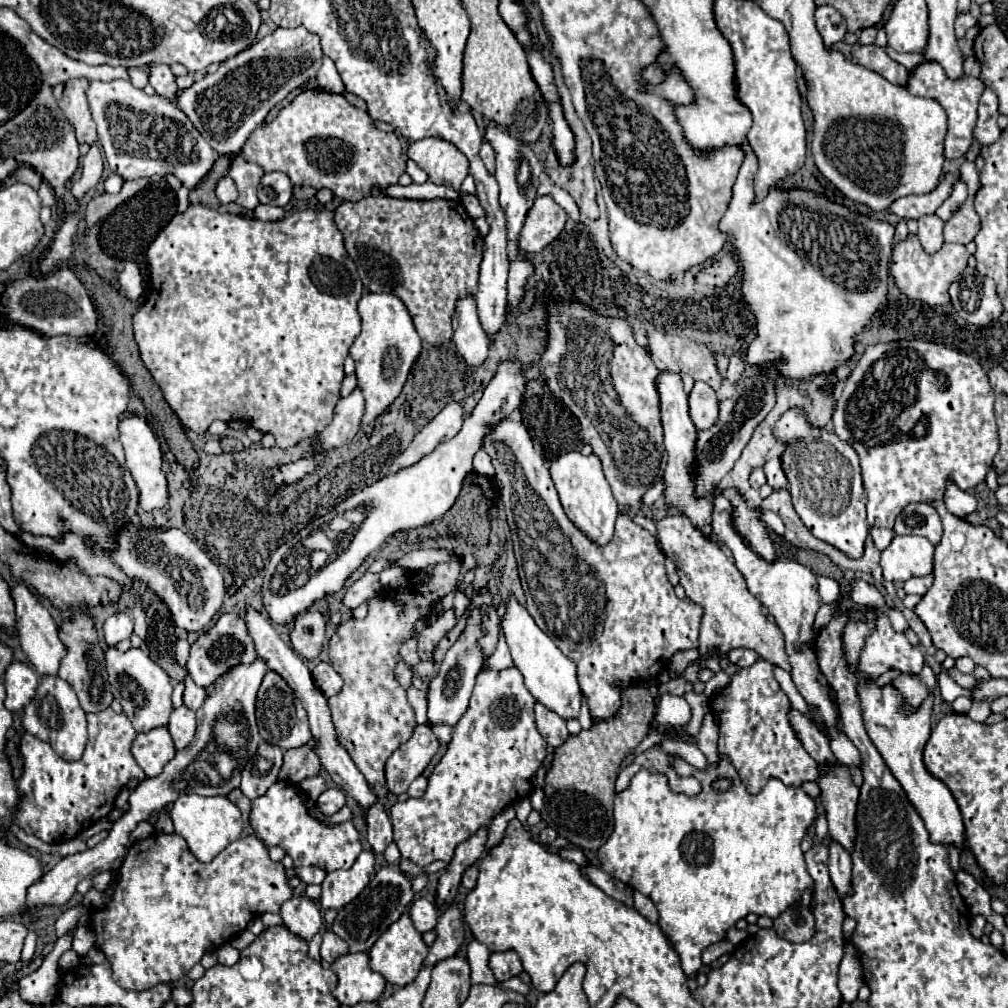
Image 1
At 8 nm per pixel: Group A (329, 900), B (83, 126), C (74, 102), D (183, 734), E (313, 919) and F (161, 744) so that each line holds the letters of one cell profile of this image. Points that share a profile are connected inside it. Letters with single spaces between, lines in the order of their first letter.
A
B C
D
E
F

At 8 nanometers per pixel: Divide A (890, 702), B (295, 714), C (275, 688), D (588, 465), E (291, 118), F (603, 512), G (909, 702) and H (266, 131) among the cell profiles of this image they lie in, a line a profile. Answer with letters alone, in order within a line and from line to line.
A
B C
D F
E H
G

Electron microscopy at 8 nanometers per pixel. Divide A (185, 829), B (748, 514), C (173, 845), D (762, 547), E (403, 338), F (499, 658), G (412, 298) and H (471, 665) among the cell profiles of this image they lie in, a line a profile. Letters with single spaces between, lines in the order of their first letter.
A
B D
C
E
F
G
H

